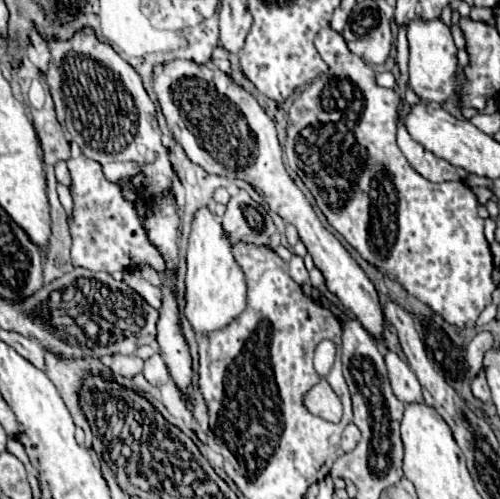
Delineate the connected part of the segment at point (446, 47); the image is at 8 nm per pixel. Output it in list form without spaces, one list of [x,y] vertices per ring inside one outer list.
[[[413,19],[407,23],[409,41],[409,85],[427,101],[443,103],[457,93],[457,47],[449,27],[441,19]]]

